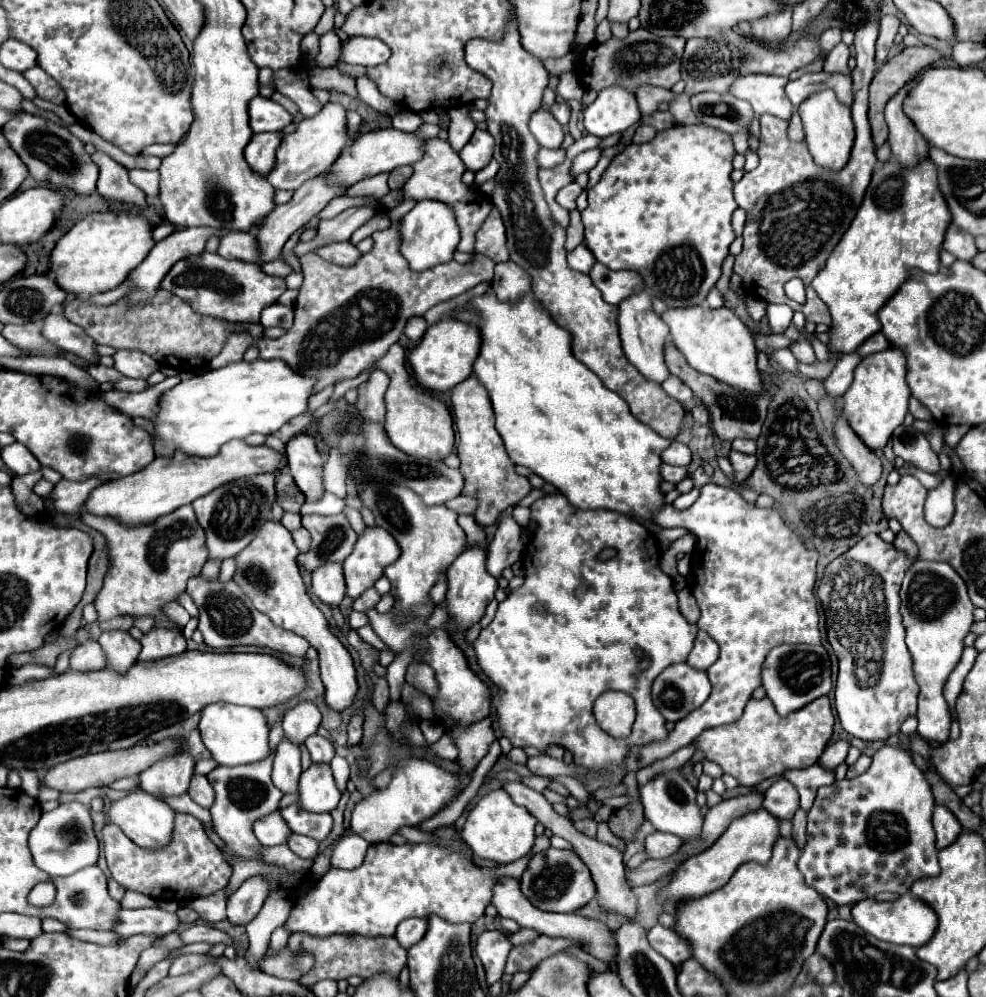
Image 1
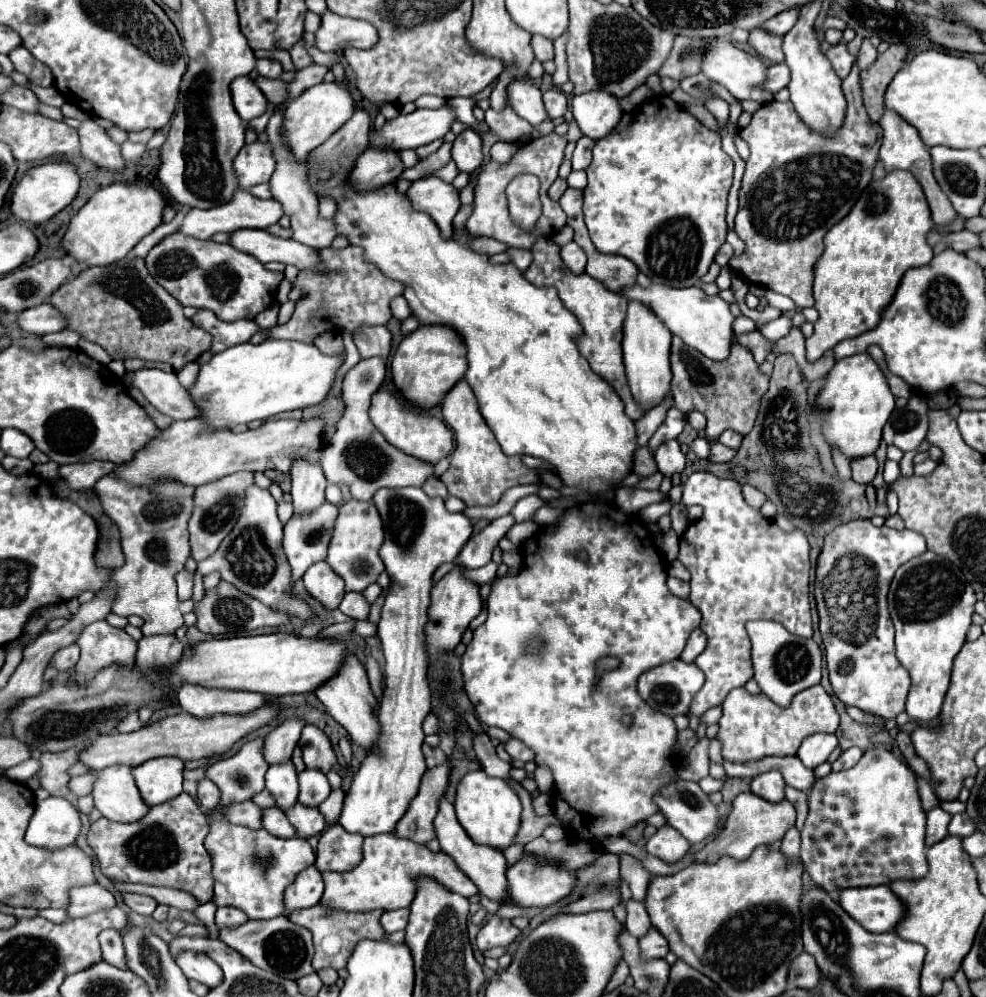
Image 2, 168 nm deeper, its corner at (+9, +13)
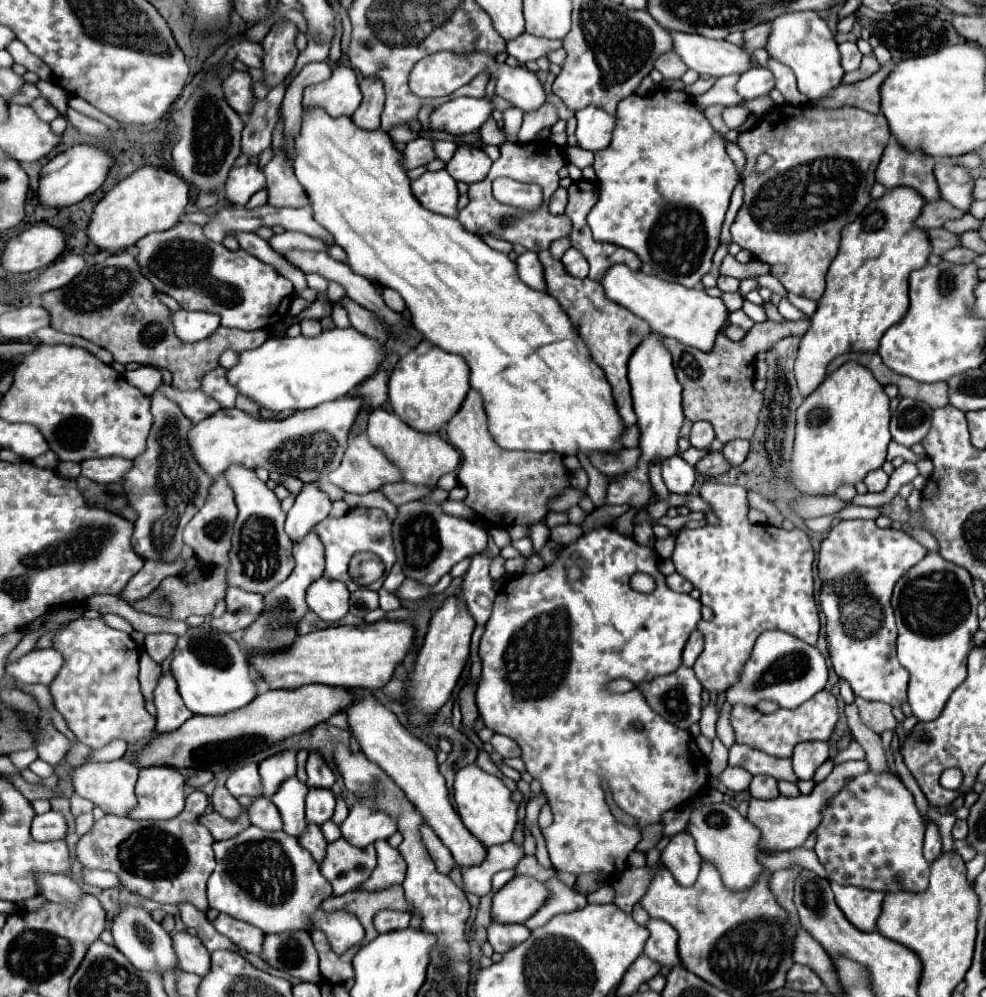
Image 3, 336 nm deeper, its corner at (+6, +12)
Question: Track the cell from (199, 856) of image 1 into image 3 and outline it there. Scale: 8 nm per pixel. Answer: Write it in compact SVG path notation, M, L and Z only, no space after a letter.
M192 791L186 797L186 807L180 815L166 821L142 821L132 817L104 815L94 827L80 837L76 845L78 861L88 869L112 871L122 879L122 885L132 893L158 903L190 903L200 911L208 909L206 881L214 871L214 837L200 823L206 811L208 797L202 791Z

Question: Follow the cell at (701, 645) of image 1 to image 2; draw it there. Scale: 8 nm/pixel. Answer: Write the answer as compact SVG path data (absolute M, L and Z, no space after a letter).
M699 628L693 630L689 640L687 640L687 646L685 646L683 654L681 654L681 660L683 662L693 662L705 650L705 646L707 646L707 636Z

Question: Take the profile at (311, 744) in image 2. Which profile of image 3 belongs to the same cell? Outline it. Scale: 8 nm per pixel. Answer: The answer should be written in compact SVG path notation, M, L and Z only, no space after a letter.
M310 751L306 761L306 773L308 773L308 787L332 787L336 781L334 771L326 765L322 755L318 751Z

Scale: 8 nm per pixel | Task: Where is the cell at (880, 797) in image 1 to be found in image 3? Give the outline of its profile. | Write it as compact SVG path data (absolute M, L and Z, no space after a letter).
M866 771L850 779L838 795L822 809L822 821L816 829L816 855L828 873L828 881L838 885L856 885L872 891L924 891L928 887L930 865L922 855L926 821L920 815L912 793L894 771Z

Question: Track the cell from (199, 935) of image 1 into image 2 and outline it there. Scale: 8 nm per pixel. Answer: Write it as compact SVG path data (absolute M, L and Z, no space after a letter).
M285 916L273 918L273 920L249 920L237 928L223 928L219 936L227 946L243 954L261 970L279 974L289 980L299 980L301 976L315 972L311 966L311 958L313 958L311 932L307 932L303 926L291 924L289 918Z

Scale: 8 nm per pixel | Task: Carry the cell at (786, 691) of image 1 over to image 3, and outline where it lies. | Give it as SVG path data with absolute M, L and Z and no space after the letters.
M764 631L756 639L752 657L748 659L740 681L728 691L726 701L744 703L752 707L760 699L772 699L784 709L796 709L812 695L822 691L826 681L828 681L826 659L816 647L802 643L802 639L796 639L784 631Z

